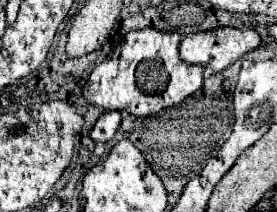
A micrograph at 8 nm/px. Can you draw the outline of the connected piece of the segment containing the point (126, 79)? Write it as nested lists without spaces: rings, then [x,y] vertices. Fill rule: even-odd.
[[[155,28],[125,34],[119,45],[91,72],[83,88],[85,100],[105,110],[125,110],[141,118],[181,104],[203,86],[203,66],[185,64],[179,58],[179,42],[179,32],[161,32]]]

